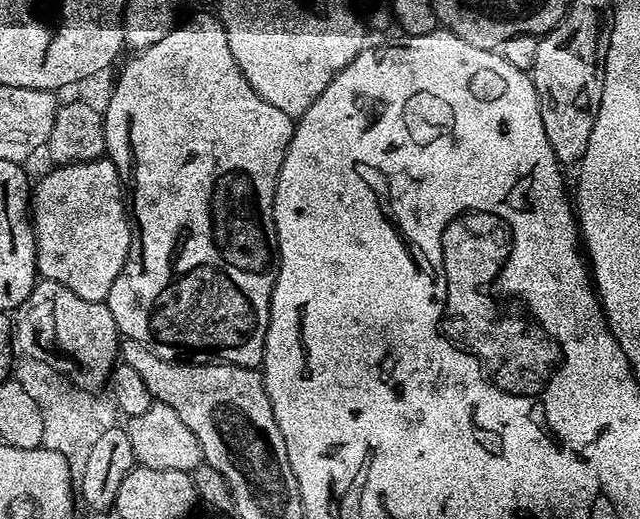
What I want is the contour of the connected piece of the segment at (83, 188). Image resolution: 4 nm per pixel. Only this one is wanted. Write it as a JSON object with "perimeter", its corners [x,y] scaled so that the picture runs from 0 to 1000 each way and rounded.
{"perimeter":[[[169,306],[95,318],[81,328],[52,364],[59,532],[108,553],[127,576],[166,582],[177,541],[195,513],[205,468],[208,434],[195,393],[195,356]]]}

